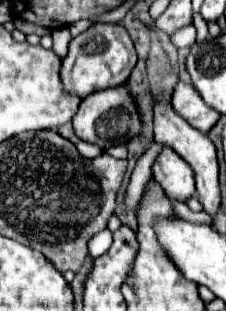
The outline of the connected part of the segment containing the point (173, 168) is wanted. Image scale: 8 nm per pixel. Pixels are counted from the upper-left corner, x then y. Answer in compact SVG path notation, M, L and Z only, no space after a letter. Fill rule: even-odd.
M168 146L156 158L156 162L152 166L152 176L154 176L154 180L158 180L162 184L164 192L172 200L186 202L188 198L192 198L196 194L192 168Z

